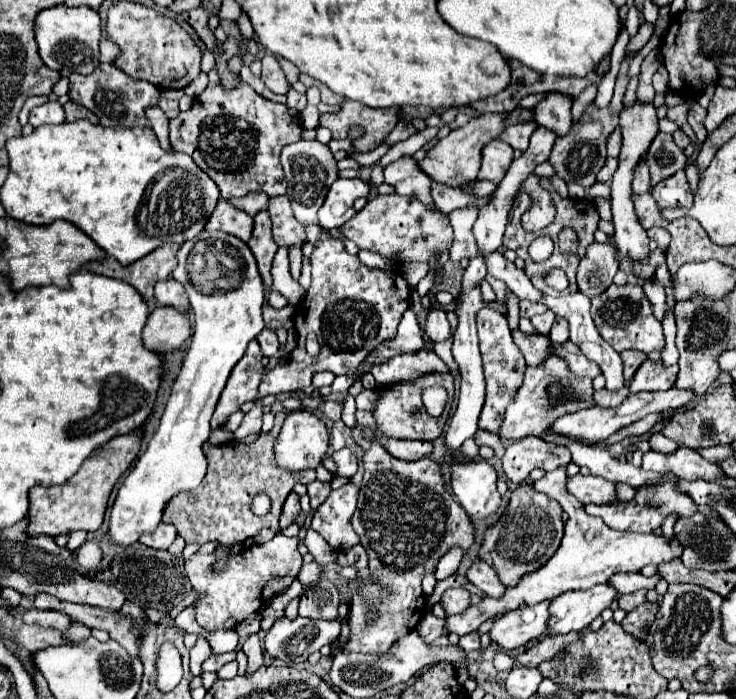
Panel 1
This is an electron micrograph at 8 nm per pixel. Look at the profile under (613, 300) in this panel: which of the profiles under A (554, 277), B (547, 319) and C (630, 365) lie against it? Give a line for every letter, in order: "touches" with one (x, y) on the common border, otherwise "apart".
A: apart
B: apart
C: touches (634, 349)

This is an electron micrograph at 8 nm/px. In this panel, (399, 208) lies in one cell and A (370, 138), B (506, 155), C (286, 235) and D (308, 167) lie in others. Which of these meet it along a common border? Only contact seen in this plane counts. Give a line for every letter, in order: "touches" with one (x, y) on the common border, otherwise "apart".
A: apart
B: apart
C: apart
D: apart

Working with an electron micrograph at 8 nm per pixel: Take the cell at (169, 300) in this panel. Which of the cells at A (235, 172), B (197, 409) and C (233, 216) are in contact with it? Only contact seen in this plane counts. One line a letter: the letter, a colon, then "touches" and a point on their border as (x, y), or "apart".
A: apart
B: touches (184, 289)
C: apart

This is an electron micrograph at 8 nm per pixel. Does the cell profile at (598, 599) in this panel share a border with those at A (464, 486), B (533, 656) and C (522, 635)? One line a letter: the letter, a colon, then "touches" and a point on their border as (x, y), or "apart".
A: apart
B: touches (563, 634)
C: touches (549, 616)

